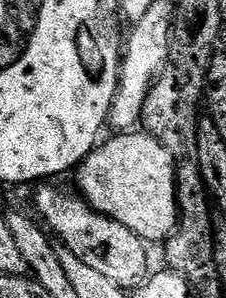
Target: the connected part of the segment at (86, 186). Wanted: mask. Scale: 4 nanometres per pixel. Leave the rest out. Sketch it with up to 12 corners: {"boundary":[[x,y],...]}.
{"boundary":[[119,132],[74,171],[95,211],[148,244],[179,223],[175,165]]}

